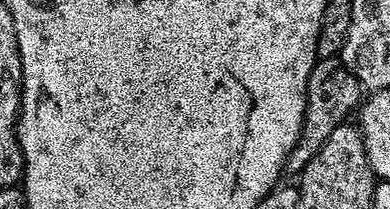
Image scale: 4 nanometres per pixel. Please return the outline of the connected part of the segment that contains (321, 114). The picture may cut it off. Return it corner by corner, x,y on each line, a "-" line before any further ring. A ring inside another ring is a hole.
324,56
315,60
312,70
308,74
306,117
302,120
302,129
296,146
286,159
285,171
301,174
308,166
308,162
312,162
312,158
320,150
320,146
324,146
324,142
328,142
328,134
332,134
332,130
347,123
363,99
362,83
342,65
338,56

